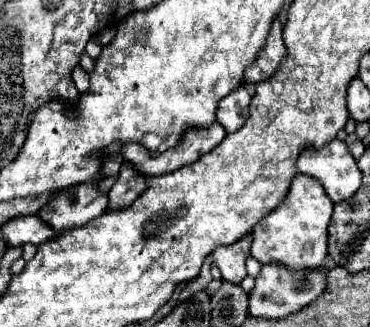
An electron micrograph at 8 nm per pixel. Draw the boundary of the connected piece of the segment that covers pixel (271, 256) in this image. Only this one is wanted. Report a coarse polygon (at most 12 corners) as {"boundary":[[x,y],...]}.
{"boundary":[[310,175],[252,229],[262,265],[316,269],[332,201]]}

